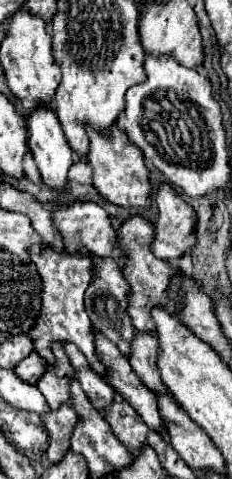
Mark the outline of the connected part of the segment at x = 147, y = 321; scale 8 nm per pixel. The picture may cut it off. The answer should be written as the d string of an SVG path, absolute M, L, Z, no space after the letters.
M130 217L128 221L124 221L118 231L118 239L120 239L124 253L128 255L128 259L122 263L122 273L132 287L132 293L128 297L128 303L130 303L128 313L138 331L148 331L156 335L156 327L154 327L150 311L154 307L162 307L162 309L170 307L172 301L168 297L168 287L170 287L170 279L174 277L174 273L178 273L178 269L174 269L168 261L162 261L152 253L150 245L154 241L154 227L146 219Z

